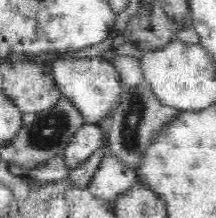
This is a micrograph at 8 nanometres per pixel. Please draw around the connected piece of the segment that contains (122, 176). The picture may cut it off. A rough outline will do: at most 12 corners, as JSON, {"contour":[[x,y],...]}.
{"contour":[[106,153],[88,184],[91,194],[117,200],[137,171]]}

